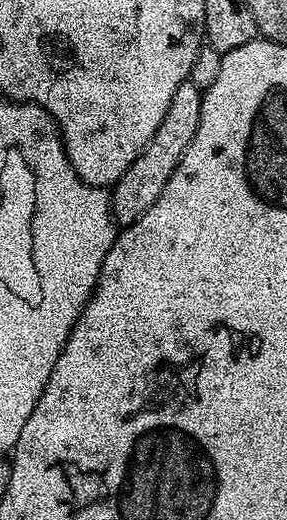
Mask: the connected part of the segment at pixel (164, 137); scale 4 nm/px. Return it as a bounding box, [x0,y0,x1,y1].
[110,81,203,227]

